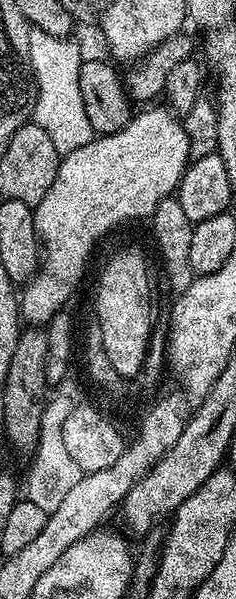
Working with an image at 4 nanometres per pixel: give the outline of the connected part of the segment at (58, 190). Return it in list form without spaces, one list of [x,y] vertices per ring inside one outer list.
[[[156,107],[145,108],[148,109],[145,113],[137,112],[126,123],[126,127],[117,133],[96,135],[84,147],[61,156],[58,175],[54,175],[54,183],[50,191],[46,191],[46,199],[34,206],[36,233],[40,236],[42,256],[39,269],[23,286],[24,293],[22,289],[18,297],[20,316],[29,326],[47,326],[52,316],[67,306],[64,304],[75,295],[84,277],[84,268],[88,265],[88,256],[96,249],[96,241],[102,240],[115,225],[122,224],[124,220],[151,218],[158,203],[175,194],[176,186],[180,184],[190,160],[188,136],[183,120],[171,109],[152,108]]]

